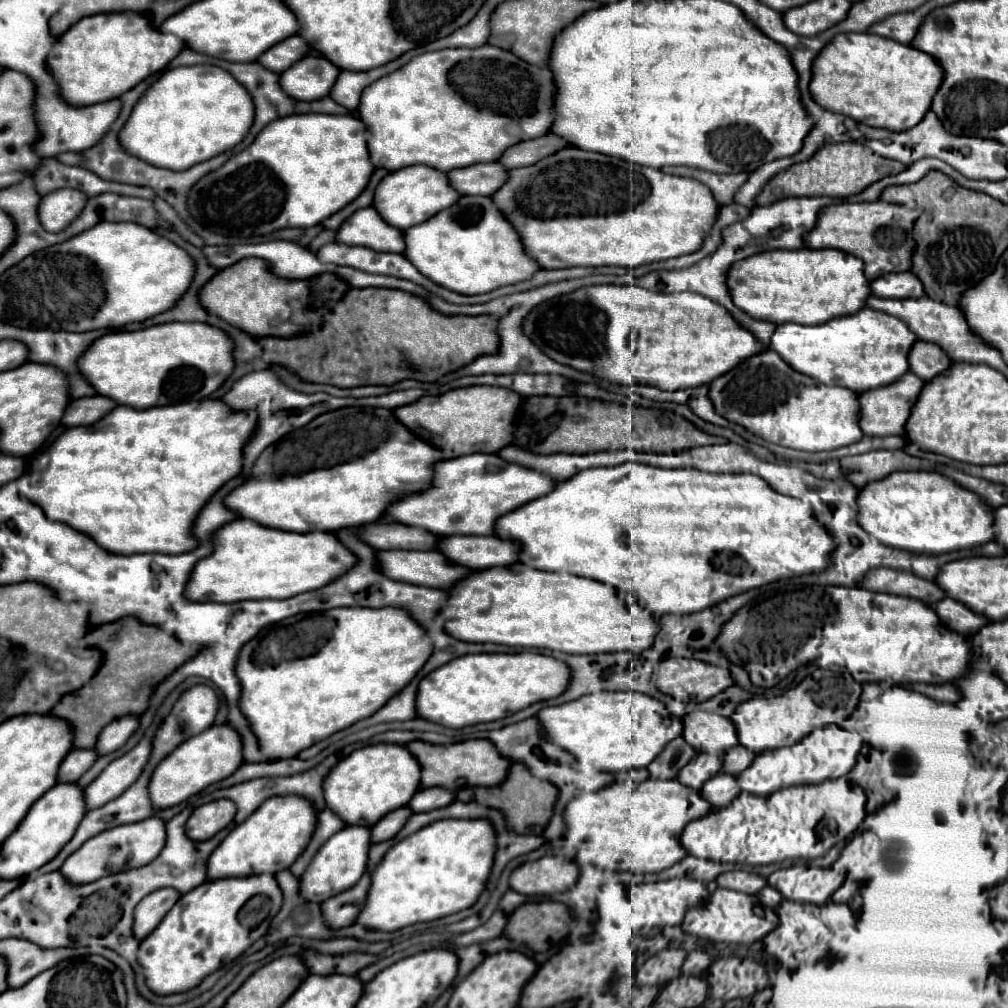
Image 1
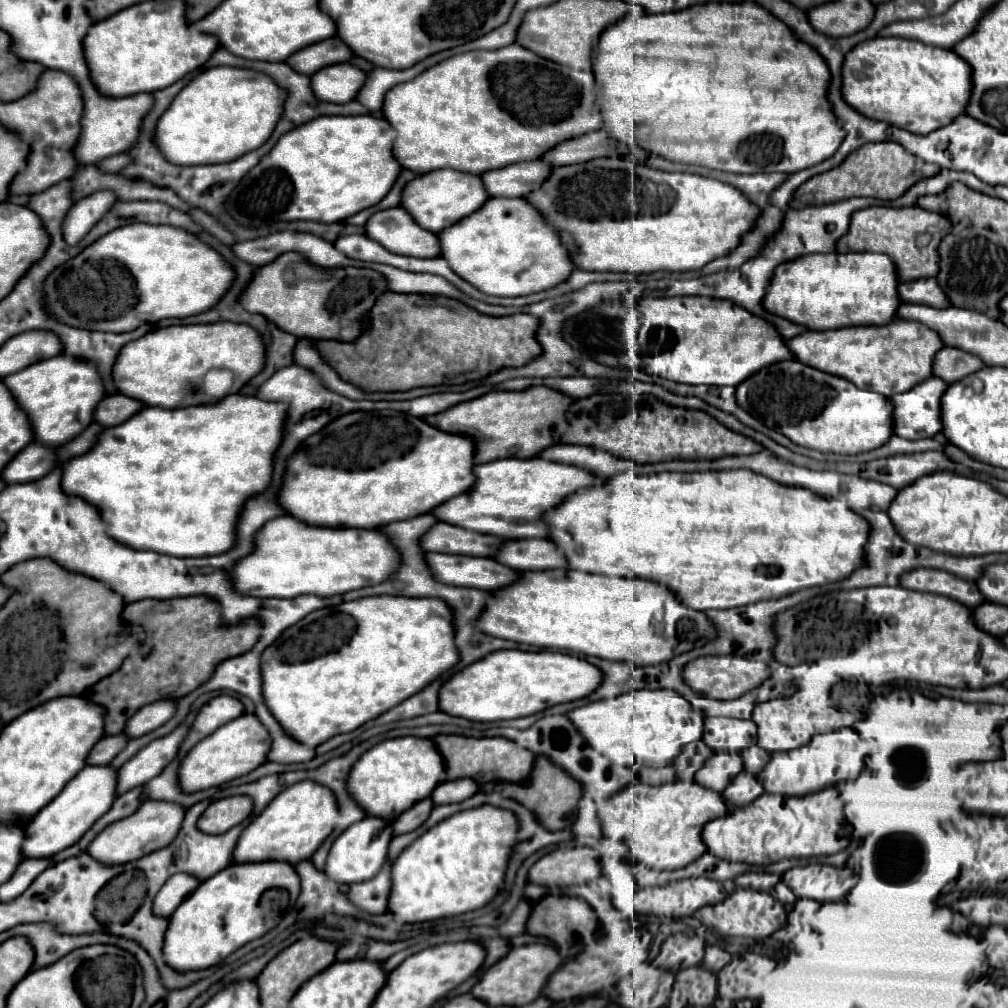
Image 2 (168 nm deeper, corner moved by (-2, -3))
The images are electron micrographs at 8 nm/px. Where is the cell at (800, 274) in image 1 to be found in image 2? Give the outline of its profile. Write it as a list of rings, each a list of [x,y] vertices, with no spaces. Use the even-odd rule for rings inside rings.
[[[883,253],[803,255],[775,269],[763,305],[807,329],[841,329],[851,325],[887,325],[903,303],[897,293],[897,269]]]

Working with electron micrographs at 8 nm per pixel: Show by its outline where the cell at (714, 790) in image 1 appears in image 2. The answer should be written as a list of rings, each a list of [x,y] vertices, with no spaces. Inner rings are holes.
[[[739,773],[731,785],[723,791],[723,797],[735,805],[735,807],[743,807],[749,805],[751,801],[755,801],[759,795],[763,795],[763,787],[759,787],[759,779],[753,773]]]

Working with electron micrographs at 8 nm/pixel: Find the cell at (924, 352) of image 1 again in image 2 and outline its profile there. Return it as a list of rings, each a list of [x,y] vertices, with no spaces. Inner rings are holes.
[[[943,347],[943,351],[937,353],[935,363],[933,363],[933,375],[947,381],[955,383],[983,367],[983,361],[977,355],[971,355],[967,351],[955,349],[955,347]]]

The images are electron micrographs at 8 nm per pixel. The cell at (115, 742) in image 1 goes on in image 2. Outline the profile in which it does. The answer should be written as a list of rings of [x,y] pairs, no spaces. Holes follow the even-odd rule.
[[[159,699],[151,705],[145,705],[143,709],[139,709],[125,727],[125,733],[129,739],[141,737],[161,725],[165,725],[177,711],[177,699]]]

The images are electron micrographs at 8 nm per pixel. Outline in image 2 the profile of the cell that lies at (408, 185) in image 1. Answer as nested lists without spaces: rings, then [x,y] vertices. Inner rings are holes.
[[[437,169],[413,179],[405,187],[401,207],[405,207],[421,227],[439,233],[451,227],[453,223],[457,223],[459,219],[471,215],[471,211],[477,211],[487,199],[489,197],[487,197],[487,189],[483,187],[481,175],[471,175],[455,169]]]

